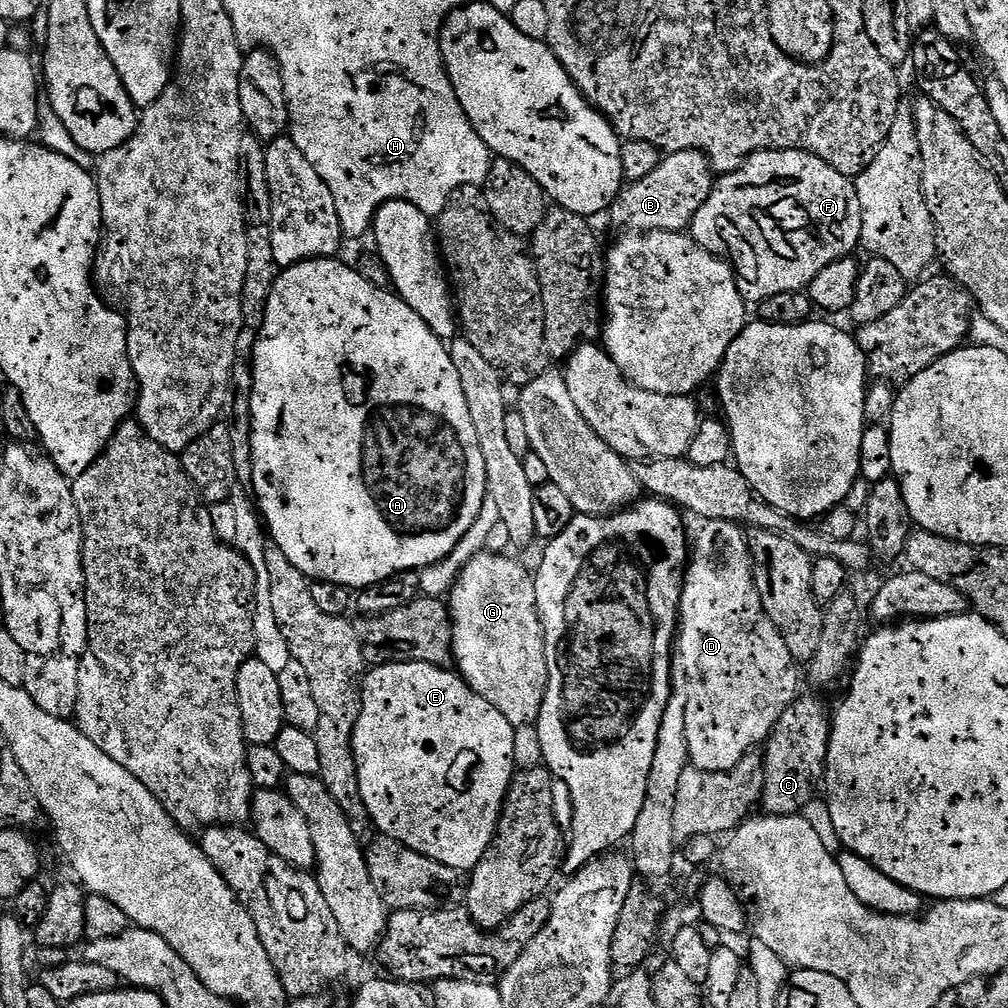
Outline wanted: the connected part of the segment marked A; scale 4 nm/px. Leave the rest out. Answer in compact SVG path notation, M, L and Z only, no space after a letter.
M340 258L307 260L283 269L277 275L274 286L270 290L262 330L258 333L254 346L252 365L254 366L254 390L252 391L252 461L254 462L254 474L250 486L252 490L256 490L254 500L258 505L262 523L271 543L278 550L282 550L282 554L286 554L286 558L290 558L290 562L294 562L294 566L298 566L298 570L302 570L302 574L306 574L309 580L313 582L318 580L338 582L353 590L368 588L374 582L382 582L399 572L414 572L437 564L451 554L454 548L462 542L462 538L466 538L466 534L474 526L474 520L478 518L478 514L482 514L482 506L488 499L488 471L486 470L486 458L482 458L482 446L478 446L478 430L474 430L474 418L470 418L470 406L466 406L466 394L462 394L462 378L458 378L458 370L454 370L454 362L448 353L448 344L439 340L430 330L430 326L426 326L426 322L422 322L422 318L418 318L418 314L414 314L414 310L410 310L410 306L406 306L404 299L396 295L395 291L379 288L370 282L366 282L366 278L362 278L359 270L353 265L351 268L350 265L343 264Z

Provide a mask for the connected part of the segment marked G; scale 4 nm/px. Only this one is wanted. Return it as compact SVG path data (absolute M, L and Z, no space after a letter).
M487 550L479 552L462 570L451 591L448 592L446 596L446 603L452 618L452 654L459 675L464 677L464 681L466 681L477 694L482 698L486 698L486 702L490 702L490 706L494 706L494 710L502 713L503 717L506 718L513 727L517 728L519 726L533 725L540 716L541 704L544 701L545 690L548 688L549 664L546 662L544 627L540 624L540 611L536 605L536 581L531 571L527 572L518 561L511 560L510 557L511 555L508 554L500 555Z

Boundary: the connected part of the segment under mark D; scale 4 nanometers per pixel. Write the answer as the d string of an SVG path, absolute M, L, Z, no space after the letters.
M709 520L703 525L704 528L701 530L697 536L694 536L694 543L690 548L690 559L686 565L686 571L684 574L684 589L680 592L680 611L678 613L678 658L686 666L686 678L690 682L690 702L686 702L686 742L688 743L688 758L691 764L691 767L697 768L698 770L706 770L707 772L729 772L734 770L734 766L738 766L738 762L742 762L744 756L749 755L753 750L759 749L756 748L765 743L768 737L772 735L774 726L782 718L784 711L792 705L796 699L798 699L798 693L801 691L800 688L800 678L802 682L802 672L798 669L798 662L790 654L790 650L786 650L786 642L782 642L782 634L778 634L778 630L774 626L774 622L770 622L770 618L766 614L766 610L762 606L762 598L758 594L756 589L756 579L752 573L752 555L748 549L748 536L746 535L745 529L739 524L730 522L729 520Z

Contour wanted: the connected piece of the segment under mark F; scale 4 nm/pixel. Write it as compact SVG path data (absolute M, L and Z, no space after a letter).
M791 148L785 152L759 152L751 156L738 170L723 173L715 181L712 192L695 214L690 227L690 235L693 240L700 243L710 254L719 256L731 264L732 271L736 274L738 290L748 302L759 302L772 297L774 294L805 291L808 284L814 282L814 278L818 278L818 274L822 274L822 270L826 270L826 266L830 266L830 262L838 262L851 257L852 251L857 251L861 247L861 234L862 211L859 206L855 183L849 177L838 174L838 170L834 170L834 166L822 162L822 158L812 156L808 152L800 152L796 148Z

